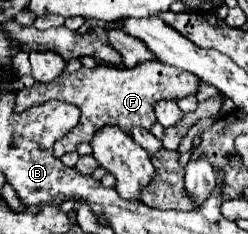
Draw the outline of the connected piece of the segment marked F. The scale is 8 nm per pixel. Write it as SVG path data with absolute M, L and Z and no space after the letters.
M150 60L144 64L138 64L136 68L122 68L112 64L98 64L96 68L80 68L74 74L60 74L54 82L48 84L34 84L28 90L22 90L16 94L16 112L22 112L24 108L48 102L48 100L62 100L68 104L74 104L80 110L80 122L74 130L70 130L64 138L60 138L54 144L54 154L60 158L64 152L72 152L78 148L80 142L92 142L92 136L108 124L118 124L122 132L128 132L136 126L142 126L150 130L156 124L154 114L154 102L160 100L172 100L178 102L186 96L196 96L200 88L200 78L178 70L170 64L162 64L158 60Z

